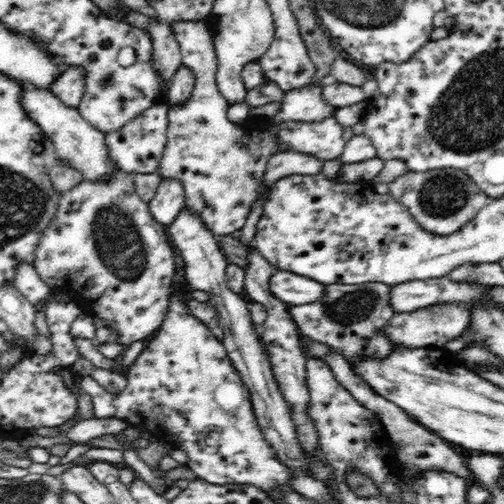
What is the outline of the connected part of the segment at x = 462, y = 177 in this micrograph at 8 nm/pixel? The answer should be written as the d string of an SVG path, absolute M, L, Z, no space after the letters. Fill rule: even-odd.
M455 168L434 169L433 171L406 171L388 183L389 193L421 226L438 236L450 236L458 232L470 220L474 220L482 207L492 198L486 196L464 171Z

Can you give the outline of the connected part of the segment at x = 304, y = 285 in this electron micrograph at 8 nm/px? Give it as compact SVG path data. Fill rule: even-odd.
M283 270L276 271L270 277L269 289L276 298L288 305L308 304L312 300L316 302L324 292L324 286L318 284L317 280Z

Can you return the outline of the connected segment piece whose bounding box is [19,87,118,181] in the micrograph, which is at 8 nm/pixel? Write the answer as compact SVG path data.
M23 87L19 103L24 112L33 120L54 143L57 159L82 173L84 181L105 181L118 169L110 162L105 143L105 134L88 124L77 108L65 105L52 91Z

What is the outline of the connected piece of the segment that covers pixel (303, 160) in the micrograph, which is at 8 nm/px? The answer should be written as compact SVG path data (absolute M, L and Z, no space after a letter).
M282 151L269 156L261 184L275 183L279 178L291 175L313 175L318 170L315 156L296 151Z

